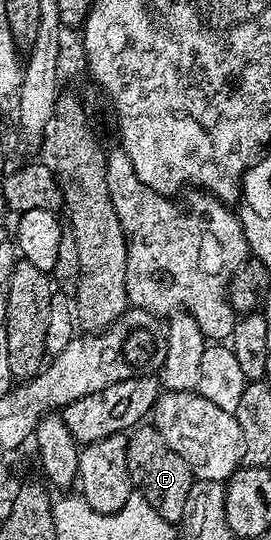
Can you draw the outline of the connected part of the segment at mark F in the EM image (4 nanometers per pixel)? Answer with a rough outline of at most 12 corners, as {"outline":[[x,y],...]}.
{"outline":[[153,424],[126,440],[130,480],[164,520],[181,523],[196,480]]}

